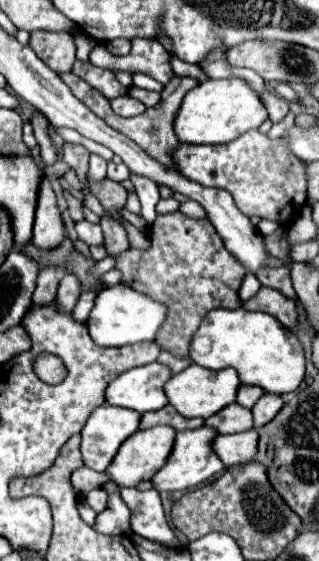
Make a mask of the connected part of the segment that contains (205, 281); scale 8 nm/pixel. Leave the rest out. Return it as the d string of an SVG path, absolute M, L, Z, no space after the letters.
M180 212L158 214L150 230L150 248L130 246L126 252L116 256L114 268L122 272L120 284L152 296L156 302L166 306L166 320L154 342L178 358L188 356L190 340L210 310L236 310L242 306L238 290L246 270L222 246L222 240L206 218L188 218Z

